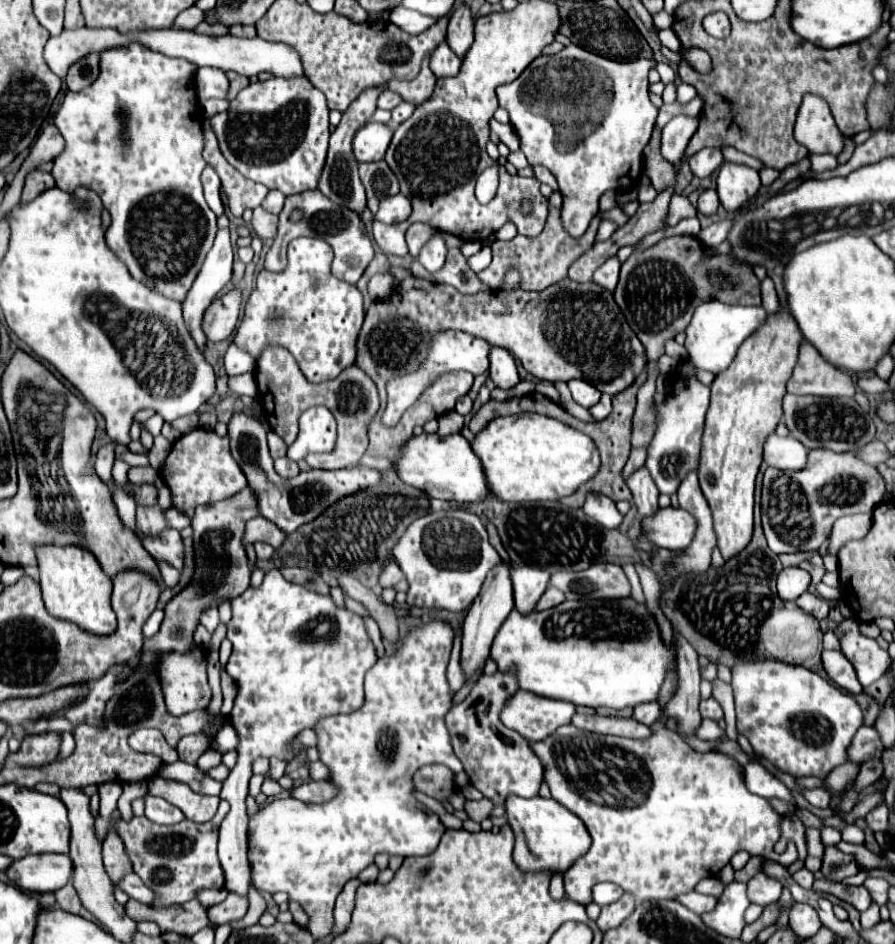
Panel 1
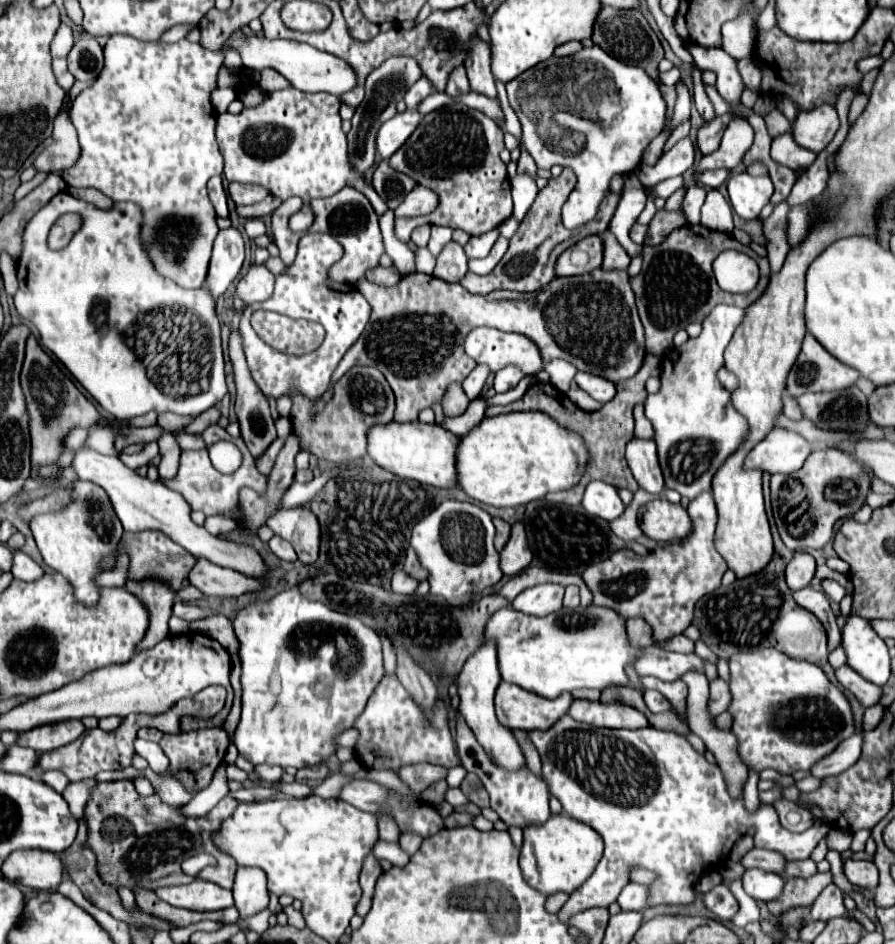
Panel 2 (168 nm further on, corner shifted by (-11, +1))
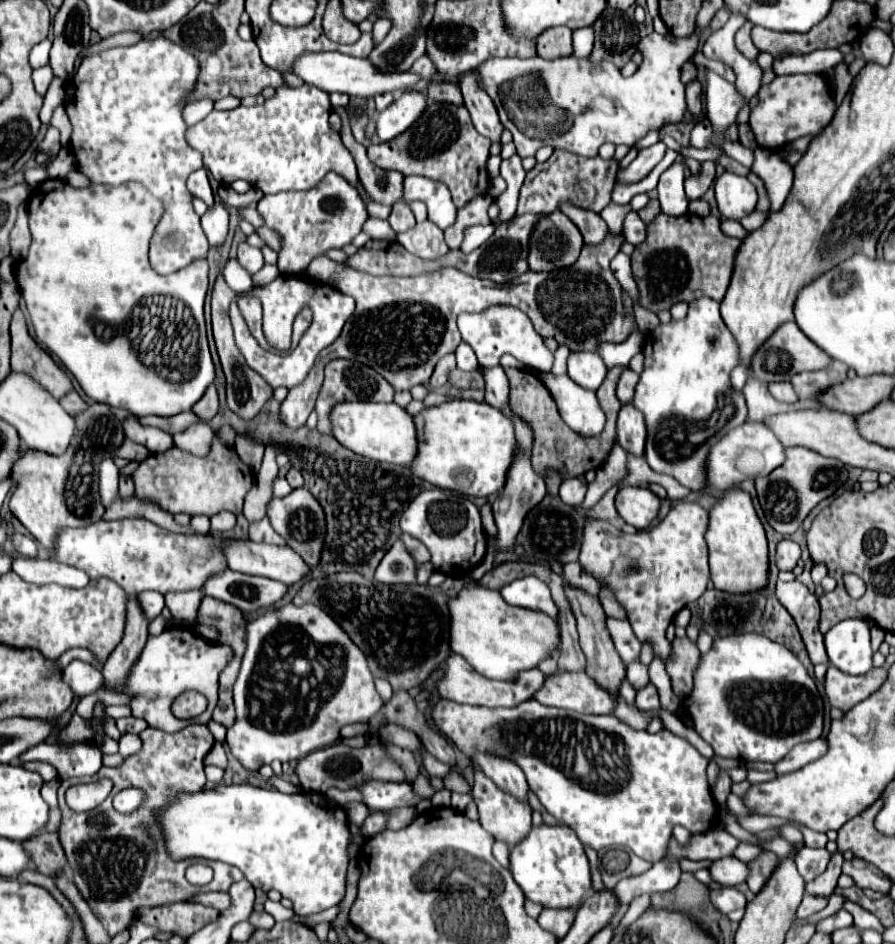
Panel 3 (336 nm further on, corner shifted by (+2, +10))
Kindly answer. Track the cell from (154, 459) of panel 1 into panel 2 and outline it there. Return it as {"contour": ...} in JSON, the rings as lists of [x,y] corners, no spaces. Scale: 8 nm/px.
{"contour":[[[180,433],[176,437],[176,443],[182,451],[184,449],[202,449],[204,447],[204,441],[200,441],[200,435],[188,435],[188,433]]]}

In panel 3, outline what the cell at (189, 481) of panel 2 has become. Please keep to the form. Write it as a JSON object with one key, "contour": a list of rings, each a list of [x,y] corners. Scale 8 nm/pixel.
{"contour":[[[217,436],[213,440],[211,452],[205,458],[197,458],[173,446],[167,452],[151,454],[147,460],[143,460],[131,478],[135,484],[135,494],[141,500],[151,500],[169,514],[185,512],[189,516],[213,516],[221,510],[239,514],[245,494],[253,484],[251,468],[247,468],[247,464],[243,468],[237,452],[231,446],[225,446]]]}

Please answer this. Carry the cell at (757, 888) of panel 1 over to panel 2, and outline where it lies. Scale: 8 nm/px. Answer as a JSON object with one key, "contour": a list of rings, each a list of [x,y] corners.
{"contour":[[[746,869],[742,883],[750,897],[764,901],[764,903],[778,899],[784,891],[784,879],[780,875],[760,871],[760,869]]]}

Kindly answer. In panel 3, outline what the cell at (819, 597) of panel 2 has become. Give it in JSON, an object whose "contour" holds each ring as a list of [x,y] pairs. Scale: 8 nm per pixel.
{"contour":[[[777,582],[777,598],[793,616],[813,664],[827,664],[823,634],[819,632],[819,602],[801,582]]]}

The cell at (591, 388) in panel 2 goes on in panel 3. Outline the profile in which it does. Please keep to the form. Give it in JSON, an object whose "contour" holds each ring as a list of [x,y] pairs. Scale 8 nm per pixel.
{"contour":[[[573,352],[567,366],[569,378],[587,390],[597,390],[607,374],[607,368],[597,352]]]}

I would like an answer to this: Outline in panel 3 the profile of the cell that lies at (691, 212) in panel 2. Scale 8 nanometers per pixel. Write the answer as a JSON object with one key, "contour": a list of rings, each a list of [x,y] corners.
{"contour":[[[701,162],[701,170],[699,174],[691,174],[689,178],[685,178],[685,192],[689,200],[697,200],[701,198],[707,188],[711,186],[715,178],[715,162]]]}

